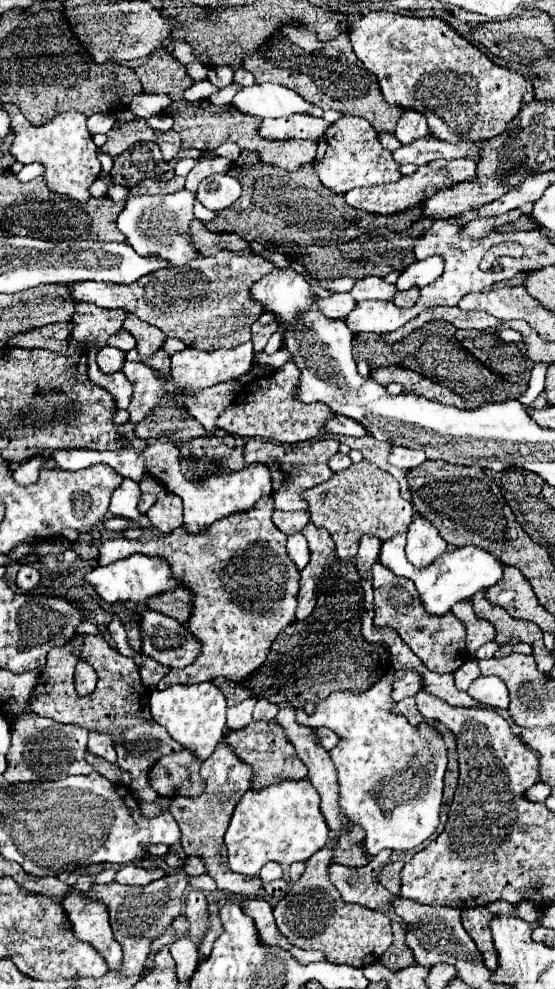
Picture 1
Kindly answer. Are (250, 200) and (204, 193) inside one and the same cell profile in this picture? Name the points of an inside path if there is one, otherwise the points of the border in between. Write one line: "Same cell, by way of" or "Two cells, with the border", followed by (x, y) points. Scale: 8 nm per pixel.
Two cells, with the border (216, 212), (227, 209), (227, 207), (236, 203), (237, 199), (242, 195), (241, 183), (239, 183), (236, 177), (228, 173)

